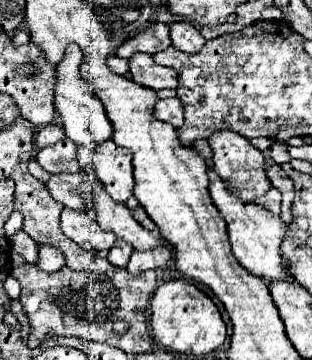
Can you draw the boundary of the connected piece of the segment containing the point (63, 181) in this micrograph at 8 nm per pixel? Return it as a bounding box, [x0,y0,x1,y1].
[46,170,88,211]

